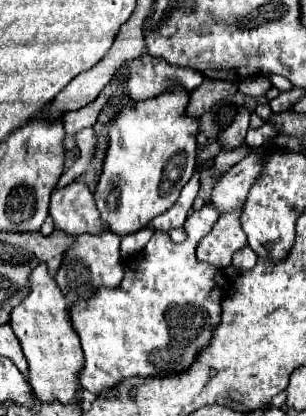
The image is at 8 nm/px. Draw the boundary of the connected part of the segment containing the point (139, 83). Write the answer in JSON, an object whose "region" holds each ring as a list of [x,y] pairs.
{"region":[[[155,56],[131,60],[123,66],[123,70],[127,70],[125,84],[127,96],[131,100],[153,98],[159,92],[165,92],[165,86],[169,86],[171,82],[181,82],[187,90],[193,90],[203,82],[203,76],[197,70],[177,68]]]}

